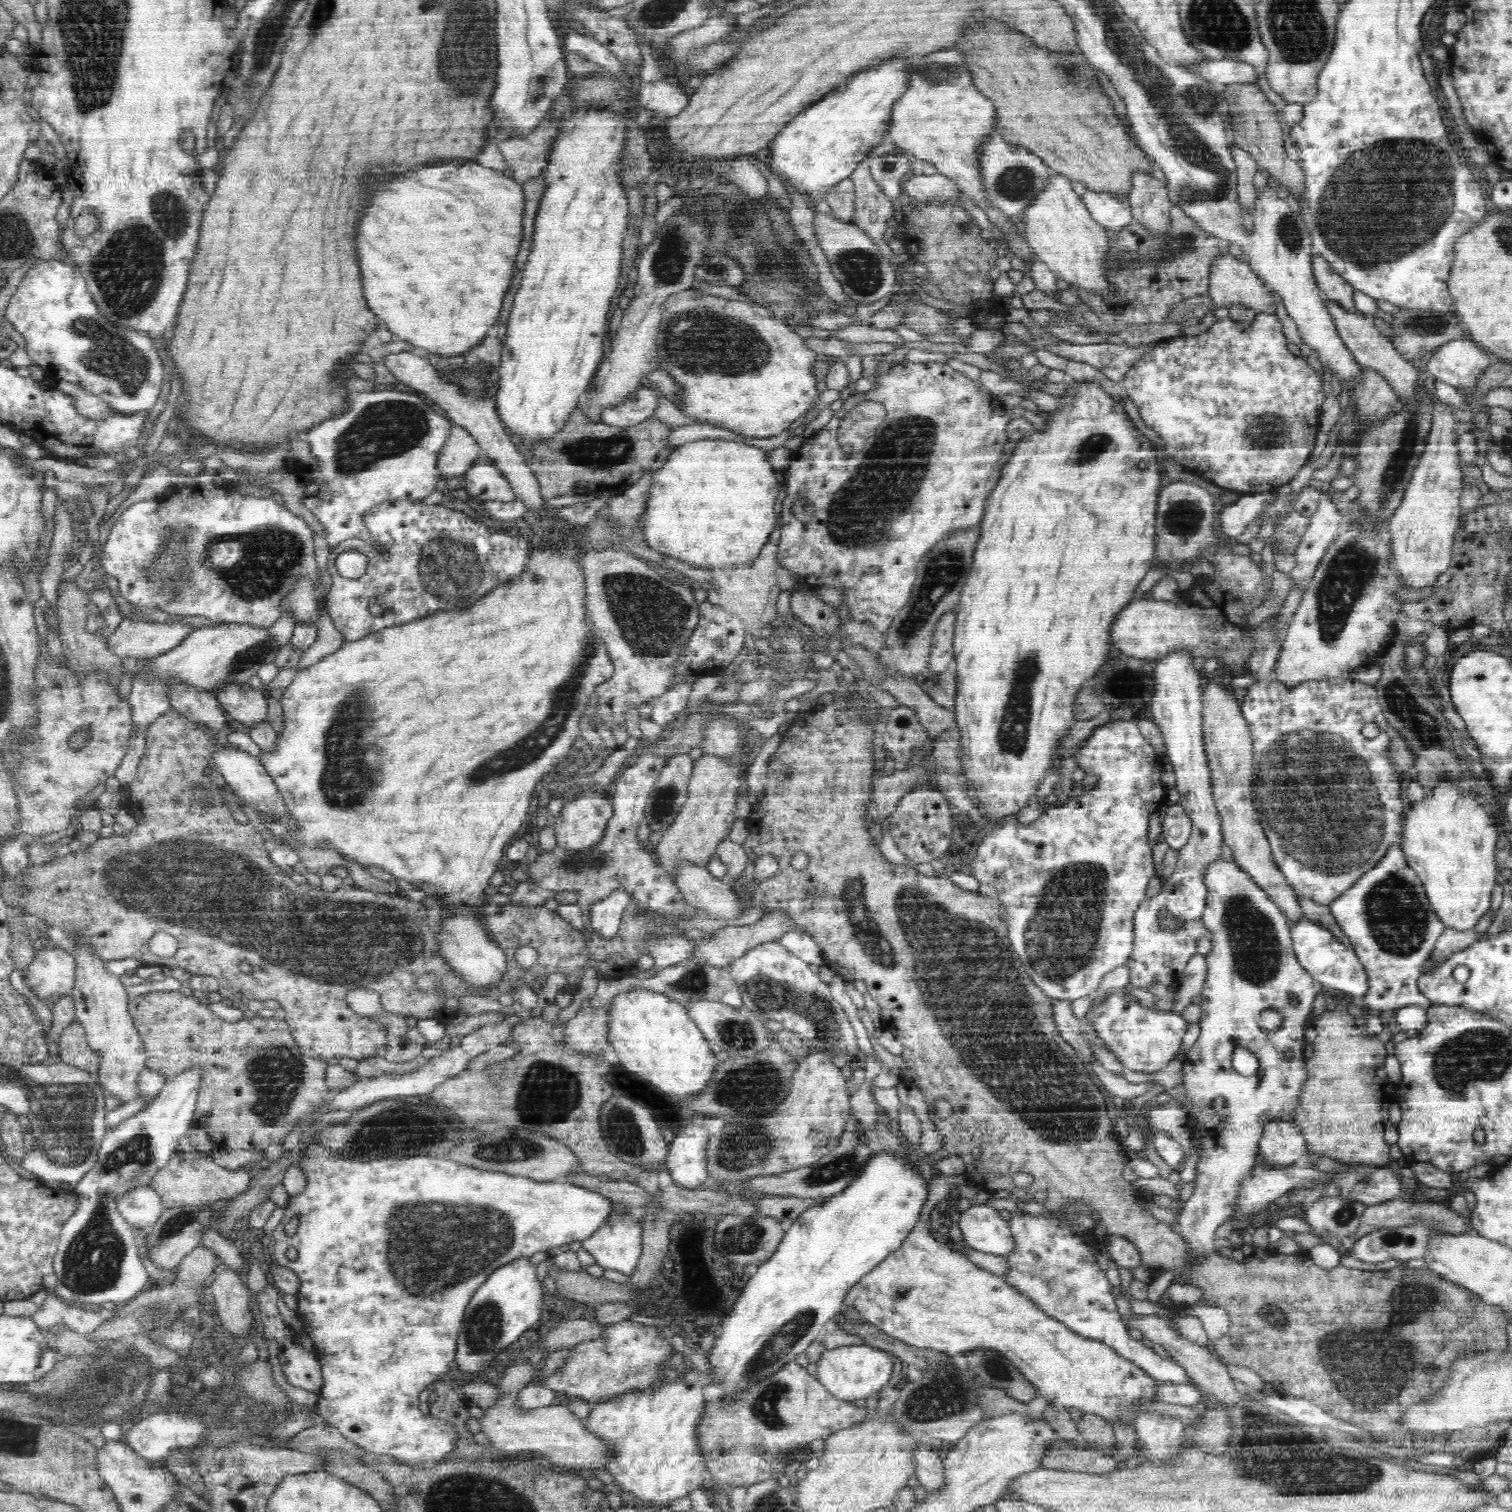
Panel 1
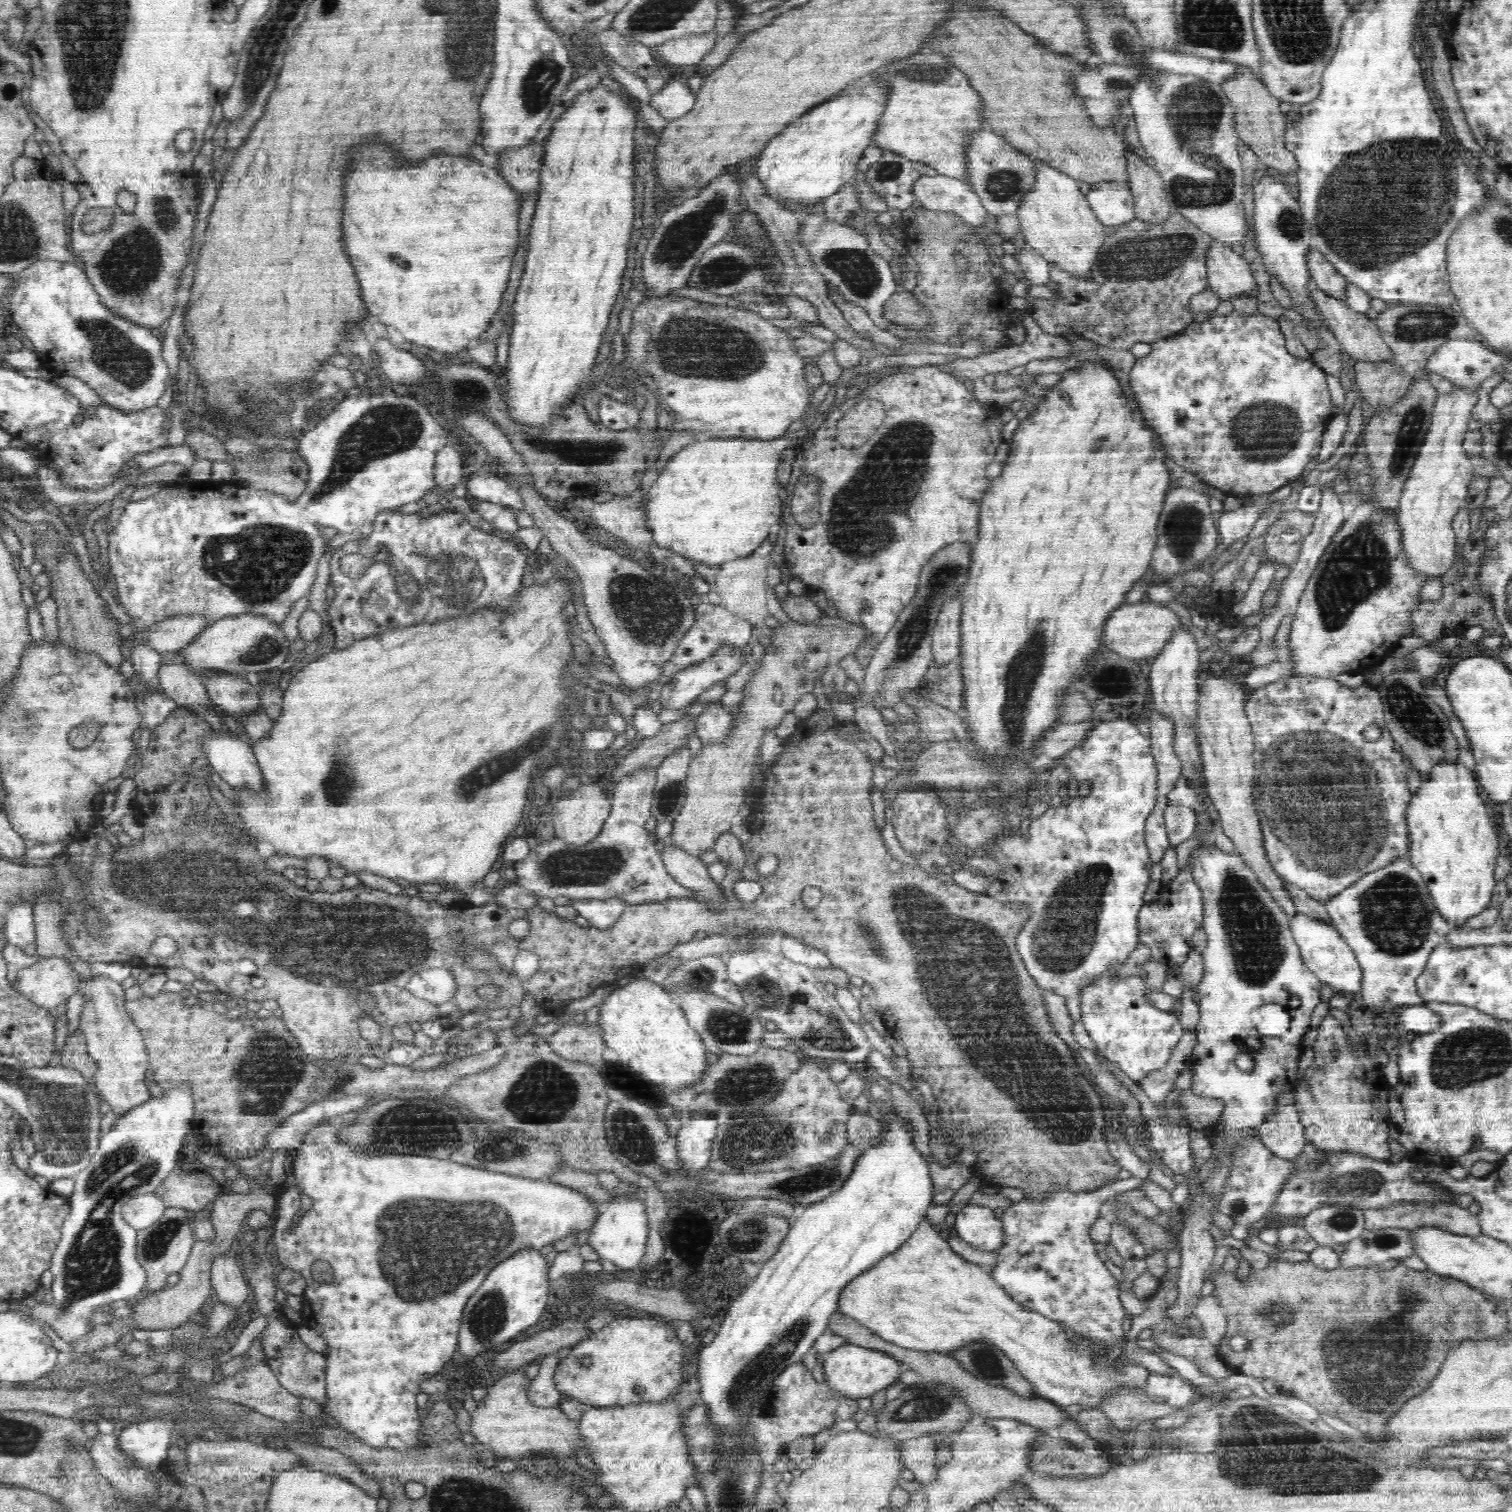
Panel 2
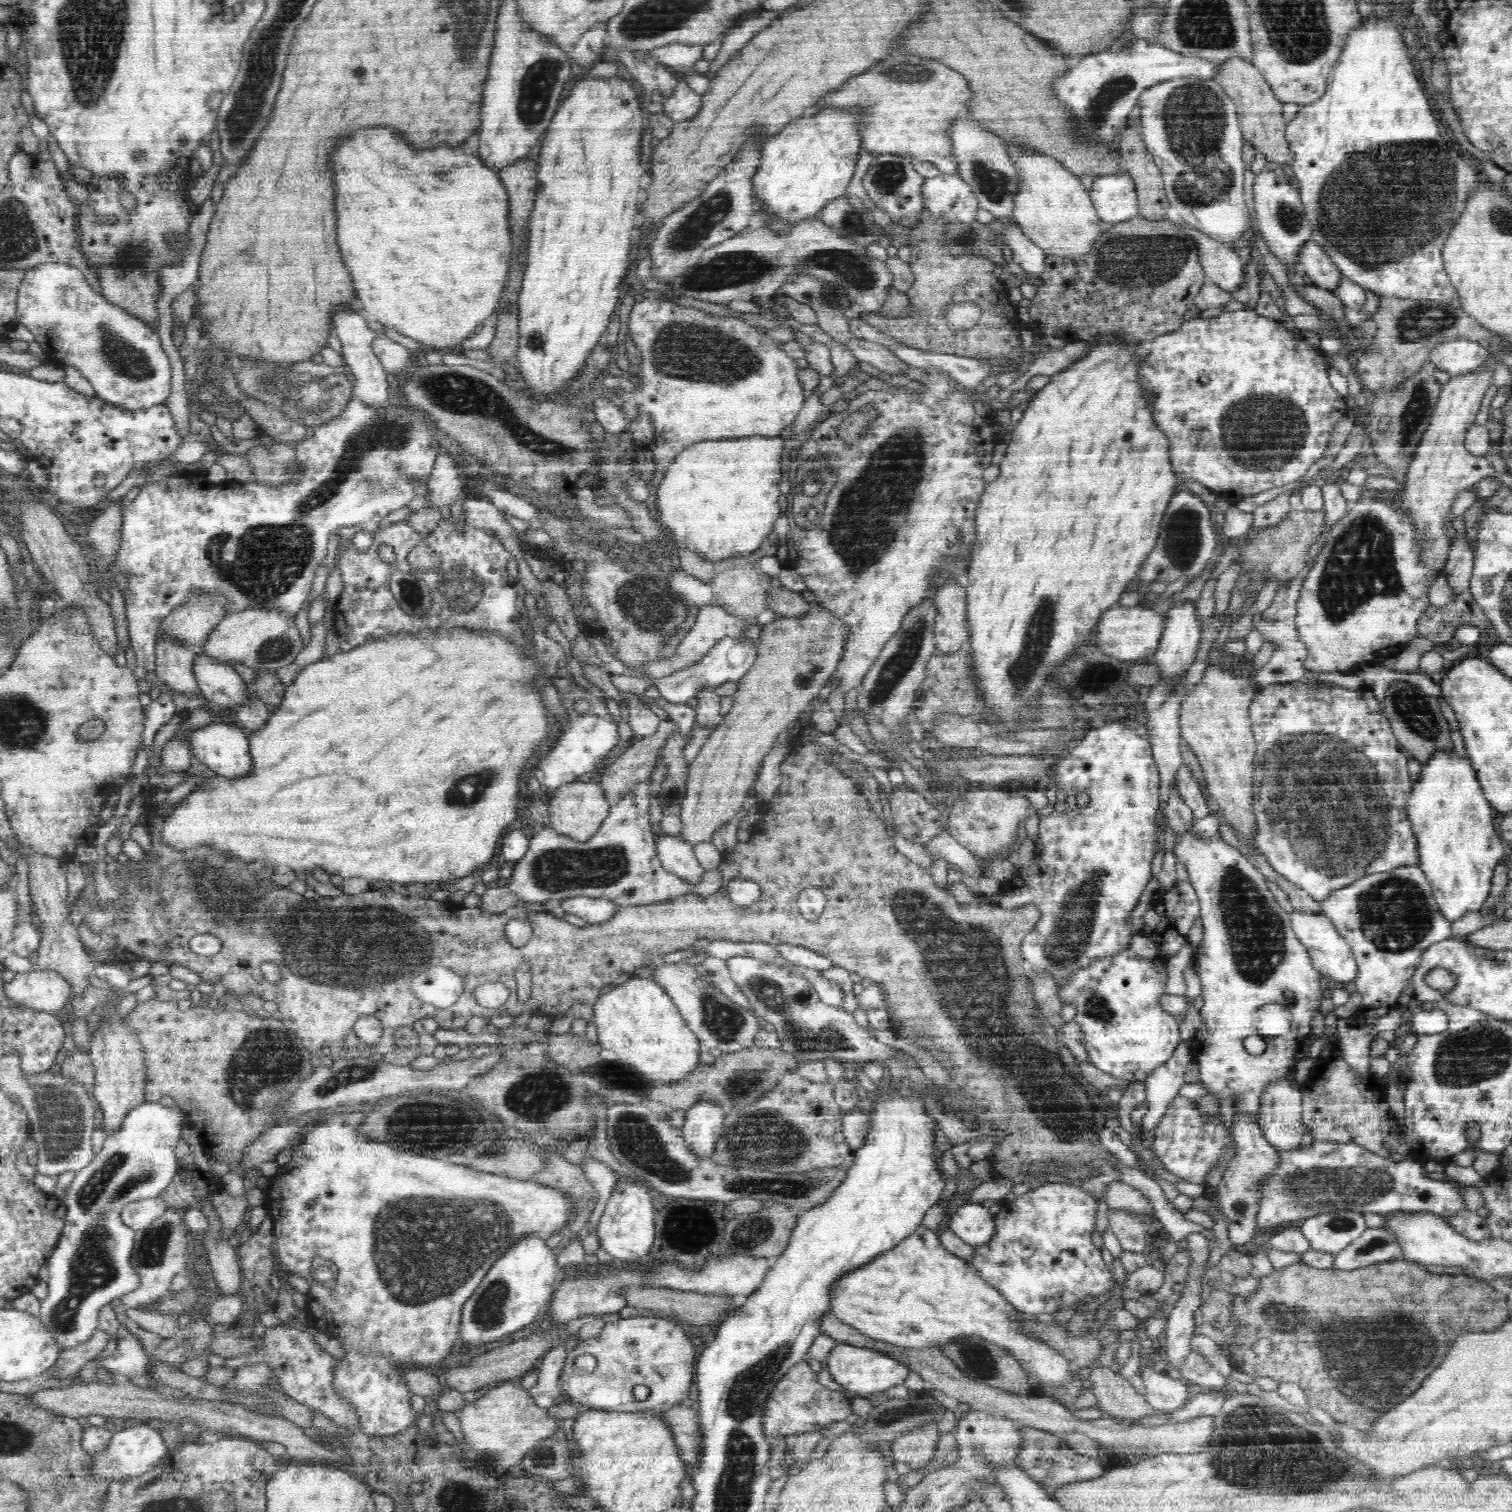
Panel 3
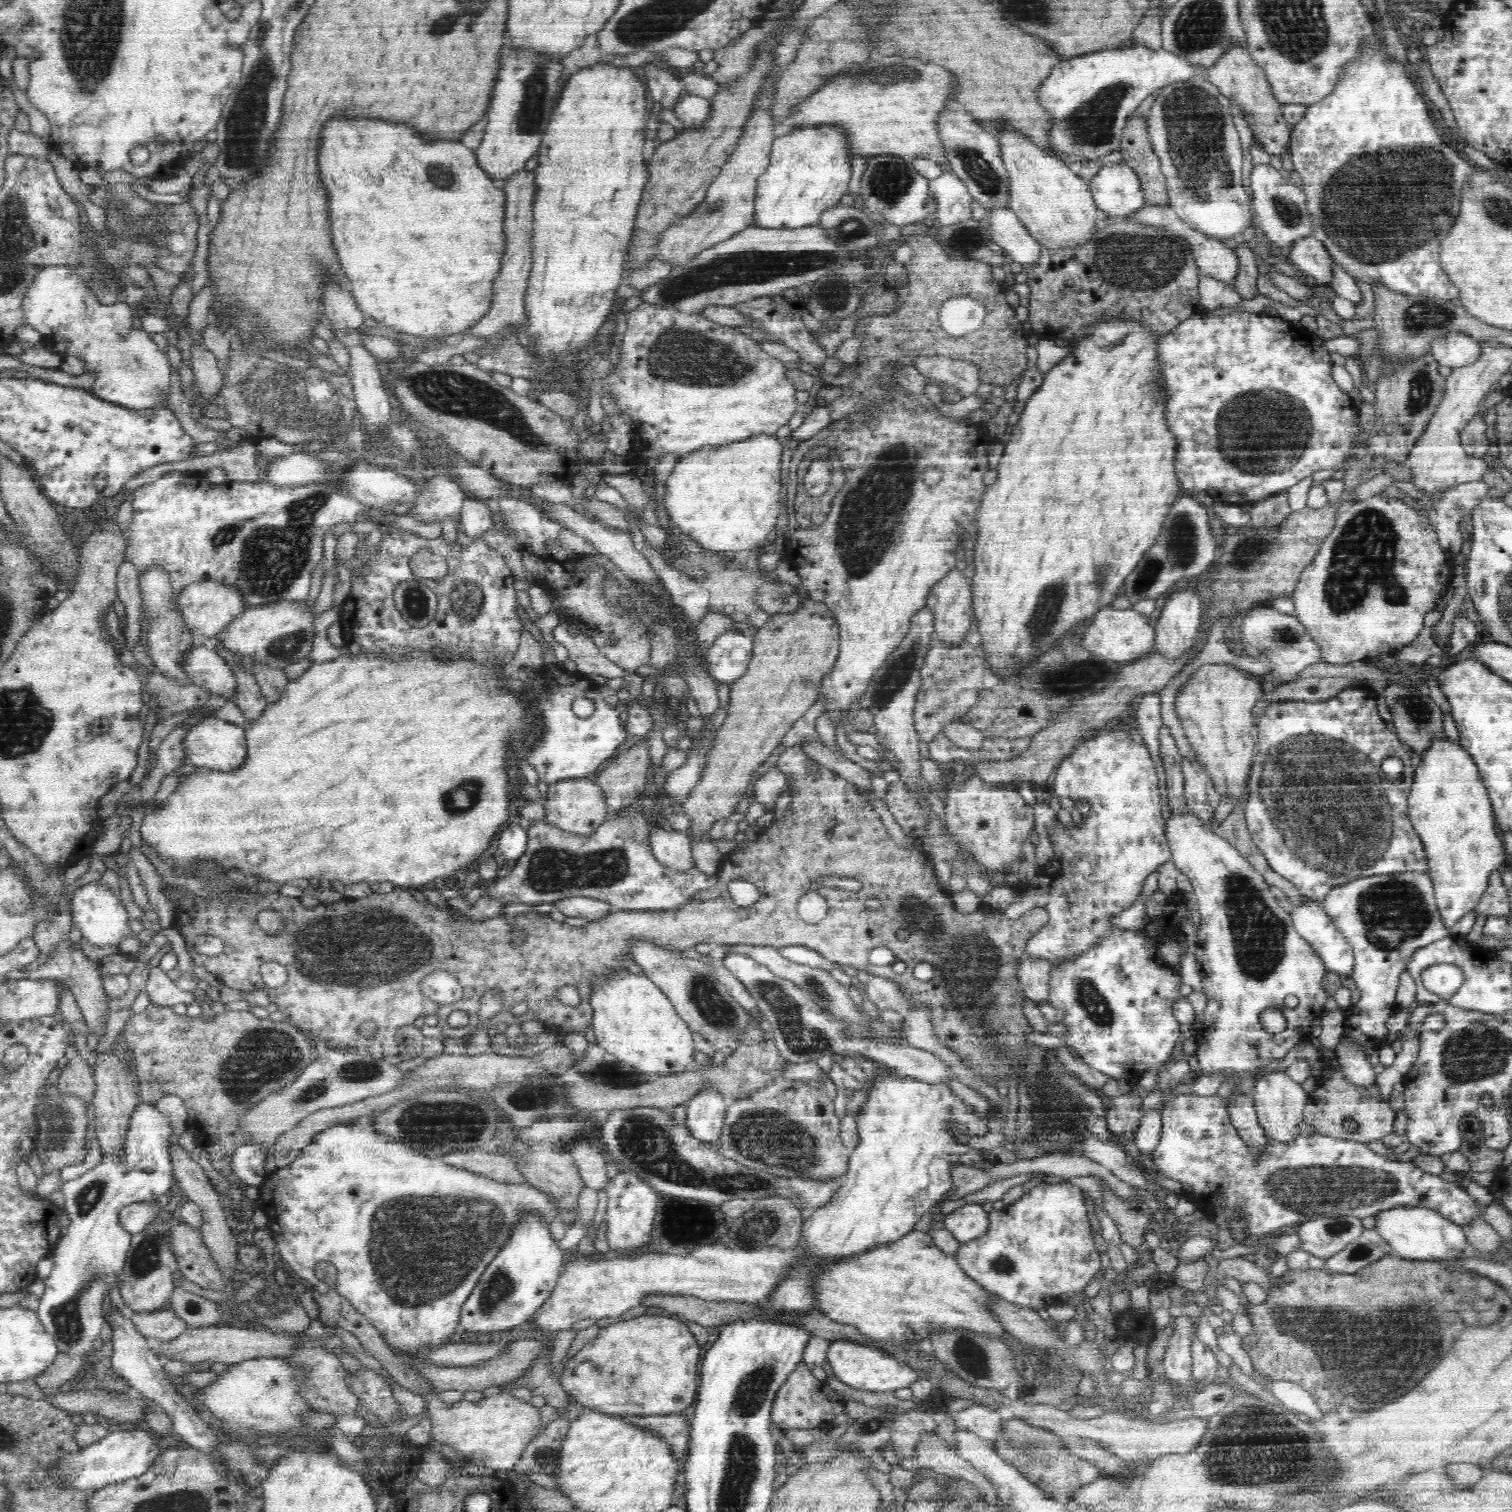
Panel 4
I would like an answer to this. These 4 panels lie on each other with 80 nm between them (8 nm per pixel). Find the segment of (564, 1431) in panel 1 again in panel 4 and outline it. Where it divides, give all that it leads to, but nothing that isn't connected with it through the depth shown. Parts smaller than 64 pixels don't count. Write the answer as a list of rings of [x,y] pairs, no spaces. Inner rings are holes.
[[[430,1391],[419,1394],[425,1402],[424,1416],[430,1419],[429,1441],[461,1452],[466,1457],[465,1462],[482,1463],[493,1472],[510,1471],[528,1444],[546,1428],[539,1409],[516,1400],[514,1396],[510,1396],[510,1392],[486,1397],[476,1403],[462,1399],[450,1407],[440,1399],[438,1393]]]

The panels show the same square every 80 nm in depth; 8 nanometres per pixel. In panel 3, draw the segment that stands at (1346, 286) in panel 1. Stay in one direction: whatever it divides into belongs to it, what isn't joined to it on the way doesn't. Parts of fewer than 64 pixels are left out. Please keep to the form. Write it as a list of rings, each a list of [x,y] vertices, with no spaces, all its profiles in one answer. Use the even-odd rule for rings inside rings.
[[[1312,240],[1304,244],[1298,261],[1305,274],[1312,279],[1314,287],[1332,292],[1344,277],[1340,269],[1330,260],[1328,253]]]

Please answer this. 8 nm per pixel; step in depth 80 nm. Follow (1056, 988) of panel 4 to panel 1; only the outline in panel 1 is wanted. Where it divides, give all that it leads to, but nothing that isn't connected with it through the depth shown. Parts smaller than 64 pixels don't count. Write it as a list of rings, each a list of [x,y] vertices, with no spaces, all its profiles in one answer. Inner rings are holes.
[[[1124,987],[1112,991],[1100,1004],[1091,1004],[1086,1019],[1092,1023],[1096,1036],[1106,1045],[1107,1050],[1122,1063],[1122,1067],[1136,1073],[1152,1073],[1166,1068],[1176,1059],[1176,1054],[1180,1054],[1189,1026],[1188,1020],[1181,1013],[1143,1008],[1125,992]]]

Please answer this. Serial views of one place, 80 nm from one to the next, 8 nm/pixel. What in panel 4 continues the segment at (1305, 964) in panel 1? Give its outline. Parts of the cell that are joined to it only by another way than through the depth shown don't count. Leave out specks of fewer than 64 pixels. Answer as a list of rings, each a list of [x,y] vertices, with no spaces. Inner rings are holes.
[[[1306,901],[1304,904],[1293,907],[1290,914],[1296,932],[1308,942],[1309,948],[1312,949],[1312,952],[1316,953],[1321,964],[1324,964],[1325,970],[1335,972],[1340,976],[1350,976],[1355,968],[1352,947],[1333,923],[1333,920],[1328,916],[1328,913],[1324,912],[1324,909],[1321,908],[1320,902]]]

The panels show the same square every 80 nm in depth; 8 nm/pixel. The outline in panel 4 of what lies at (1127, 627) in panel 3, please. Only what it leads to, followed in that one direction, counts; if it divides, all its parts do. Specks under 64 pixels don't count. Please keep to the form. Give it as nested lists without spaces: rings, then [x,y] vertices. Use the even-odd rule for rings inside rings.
[[[1104,607],[1095,614],[1090,625],[1083,629],[1079,642],[1082,649],[1112,662],[1129,664],[1151,654],[1155,649],[1155,630],[1148,623],[1149,617],[1133,609],[1114,609]]]

